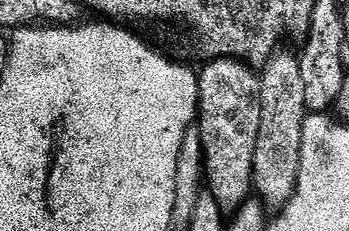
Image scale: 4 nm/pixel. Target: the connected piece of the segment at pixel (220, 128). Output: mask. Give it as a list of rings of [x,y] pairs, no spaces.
[[[211,58],[205,63],[202,75],[198,78],[198,94],[196,90],[196,129],[202,133],[202,147],[206,153],[205,185],[208,192],[220,204],[224,212],[237,212],[251,197],[254,184],[254,157],[256,156],[256,140],[260,136],[260,92],[262,84],[255,67],[248,66],[239,58]]]

